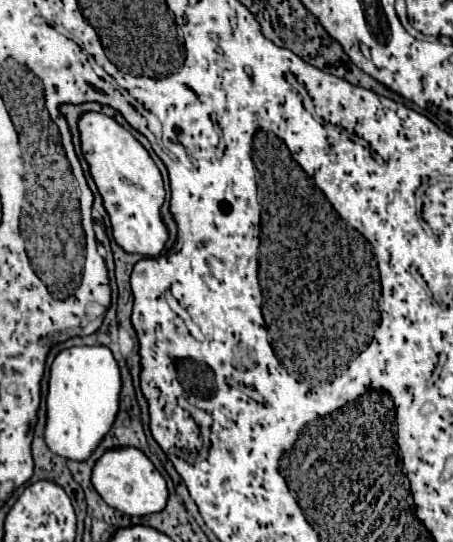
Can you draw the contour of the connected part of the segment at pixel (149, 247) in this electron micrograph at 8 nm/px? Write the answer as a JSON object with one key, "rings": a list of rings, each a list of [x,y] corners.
{"rings":[[[88,112],[78,120],[78,128],[82,134],[84,158],[90,164],[90,174],[102,194],[104,208],[110,214],[114,240],[126,252],[158,256],[168,242],[168,228],[160,214],[166,190],[156,162],[124,126],[106,114]]]}

